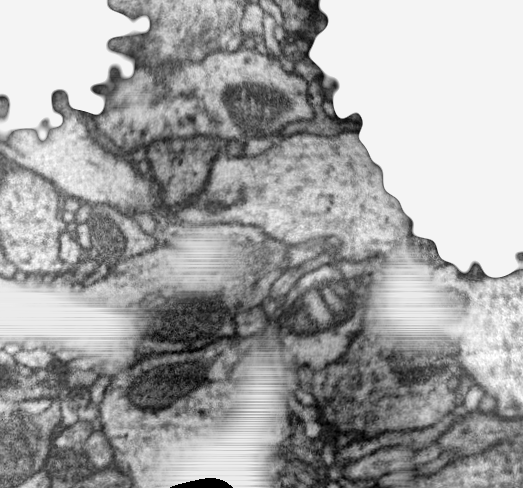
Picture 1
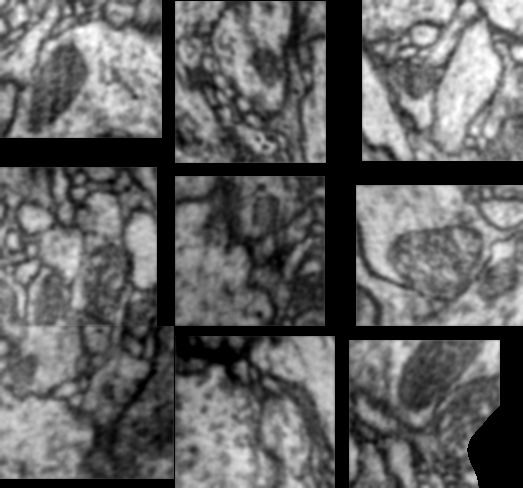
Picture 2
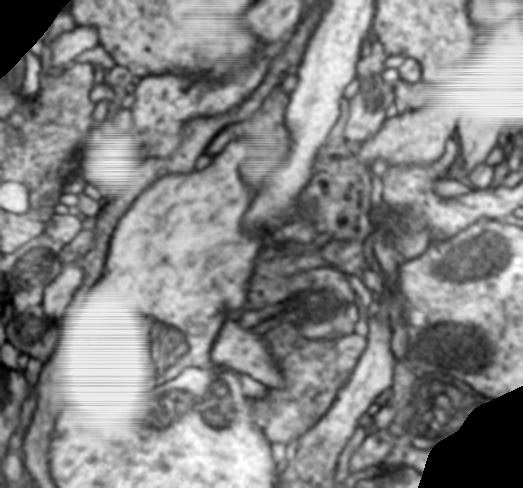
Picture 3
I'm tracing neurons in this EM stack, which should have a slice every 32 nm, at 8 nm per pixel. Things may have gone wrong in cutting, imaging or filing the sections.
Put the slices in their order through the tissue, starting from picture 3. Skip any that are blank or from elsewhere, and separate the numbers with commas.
3, 2, 1

